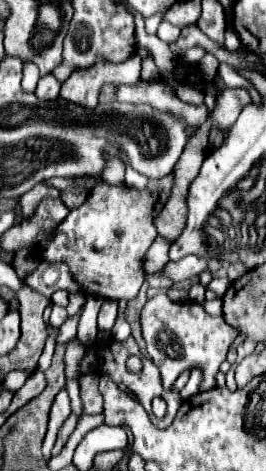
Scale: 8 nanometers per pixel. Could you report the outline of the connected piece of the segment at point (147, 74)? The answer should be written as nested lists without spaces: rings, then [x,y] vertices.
[[[152,57],[142,60],[141,78],[147,82],[155,82],[160,79],[158,68]]]

